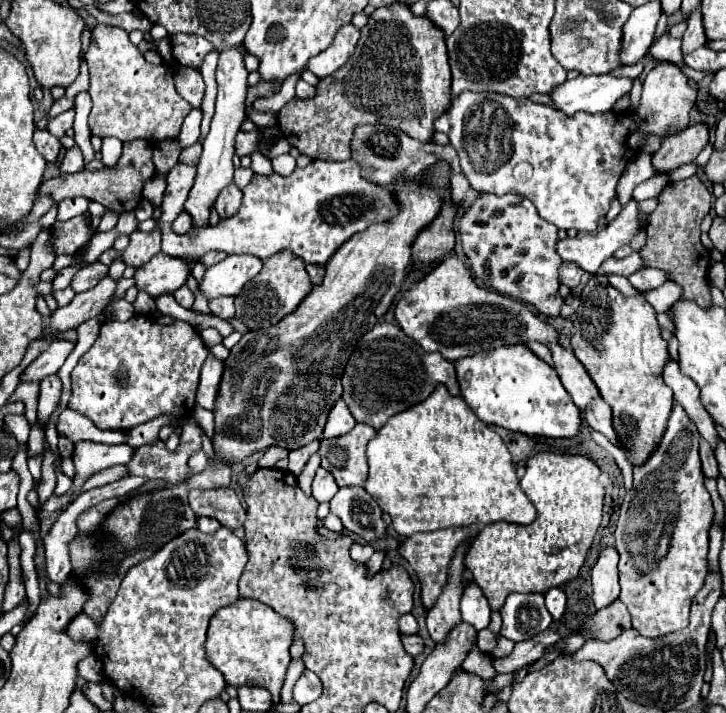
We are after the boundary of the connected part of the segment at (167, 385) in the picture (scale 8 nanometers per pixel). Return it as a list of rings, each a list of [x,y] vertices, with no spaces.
[[[133,315],[129,321],[105,321],[91,349],[79,359],[71,373],[71,399],[69,407],[89,417],[99,429],[131,429],[157,415],[189,417],[195,405],[199,385],[199,371],[209,355],[197,329],[185,321],[159,325],[147,315]]]

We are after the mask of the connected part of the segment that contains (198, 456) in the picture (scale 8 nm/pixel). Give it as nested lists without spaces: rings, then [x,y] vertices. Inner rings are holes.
[[[199,449],[189,457],[189,469],[191,473],[201,473],[205,467],[207,467],[207,455],[203,449]]]

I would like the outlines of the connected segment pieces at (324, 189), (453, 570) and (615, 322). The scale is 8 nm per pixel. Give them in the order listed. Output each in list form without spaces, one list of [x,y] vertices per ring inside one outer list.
[[[353,159],[347,161],[313,161],[307,167],[297,167],[289,177],[271,173],[271,175],[253,175],[251,183],[243,189],[243,203],[237,215],[227,219],[219,219],[217,225],[201,225],[191,227],[189,233],[177,235],[169,233],[169,225],[161,227],[163,233],[163,253],[171,257],[189,257],[199,259],[209,251],[223,251],[227,255],[233,253],[249,253],[257,255],[259,259],[269,259],[281,249],[289,249],[299,255],[305,263],[319,263],[325,265],[329,257],[339,249],[353,233],[365,231],[371,223],[379,223],[391,219],[397,213],[397,203],[393,197],[389,199],[389,187],[373,187],[373,183],[361,177],[359,165]]]
[[[459,545],[455,551],[457,553],[453,555],[453,561],[449,563],[447,585],[441,591],[439,599],[435,601],[435,605],[427,613],[427,629],[429,629],[429,635],[431,635],[431,639],[435,643],[445,641],[447,633],[461,621],[459,597],[463,593],[463,585],[461,583],[465,583],[465,577],[463,577],[463,571],[465,571],[463,557],[465,557],[467,547]]]
[[[591,275],[581,291],[575,333],[571,347],[585,365],[601,397],[613,409],[613,425],[629,447],[629,461],[641,465],[665,433],[673,409],[673,391],[663,381],[663,367],[669,361],[667,341],[661,337],[657,313],[643,293],[627,297],[611,287],[607,275]]]

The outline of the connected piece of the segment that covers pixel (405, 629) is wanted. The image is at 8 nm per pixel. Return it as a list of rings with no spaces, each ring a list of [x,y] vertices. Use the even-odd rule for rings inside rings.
[[[411,613],[401,615],[401,619],[399,619],[399,627],[401,627],[401,633],[417,633],[417,631],[419,631],[417,621],[415,621],[415,617],[413,617]]]

